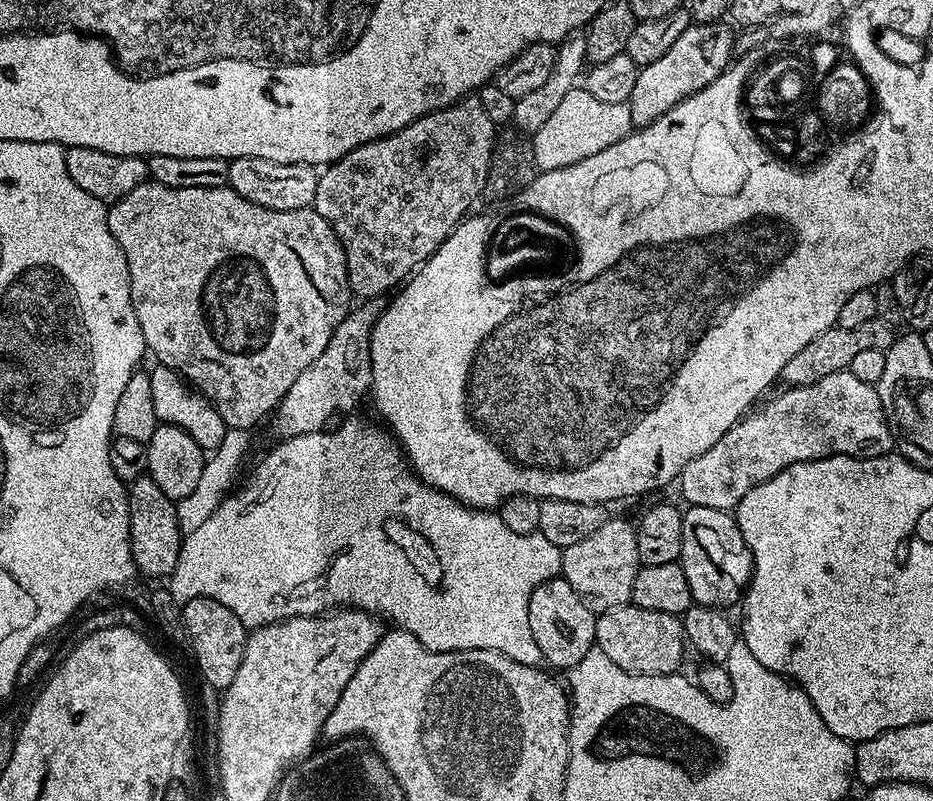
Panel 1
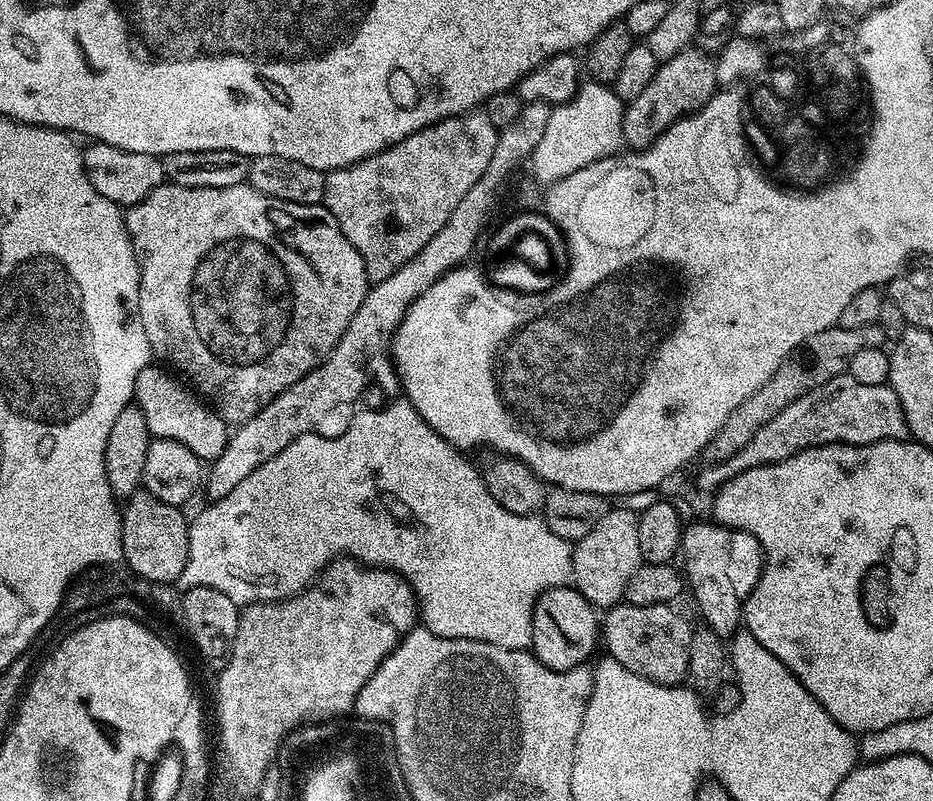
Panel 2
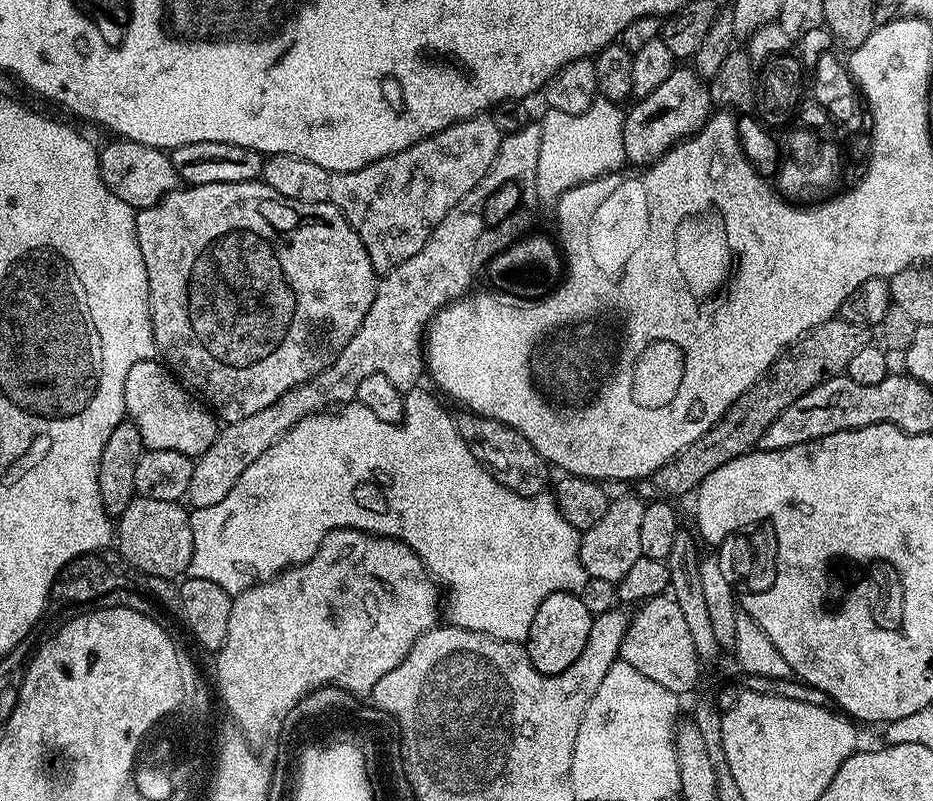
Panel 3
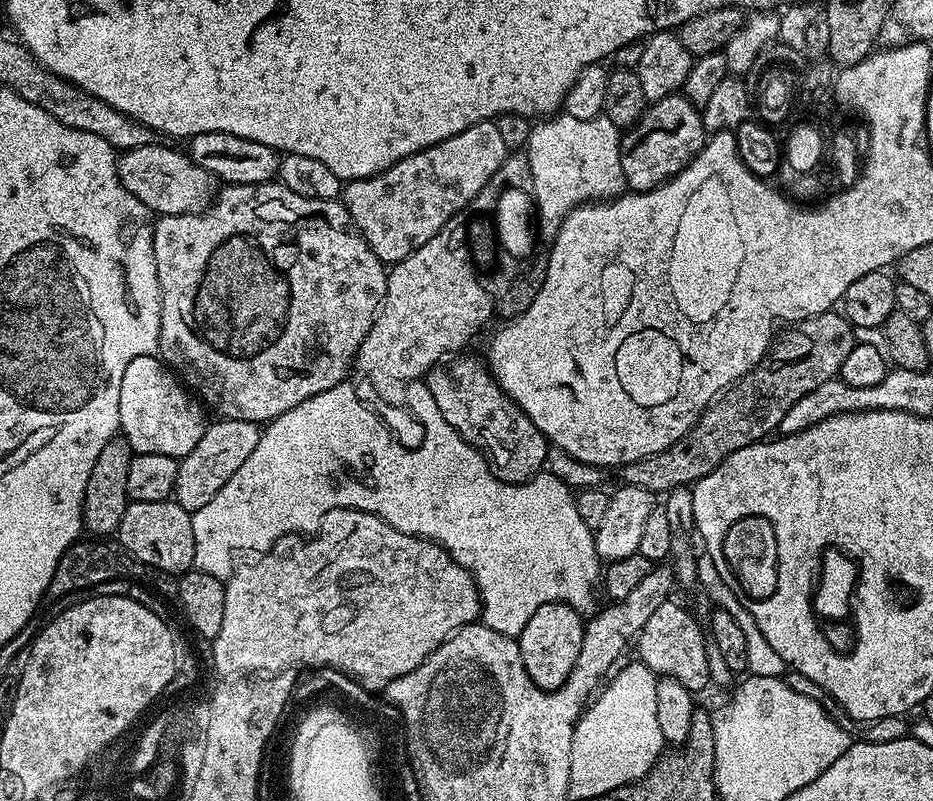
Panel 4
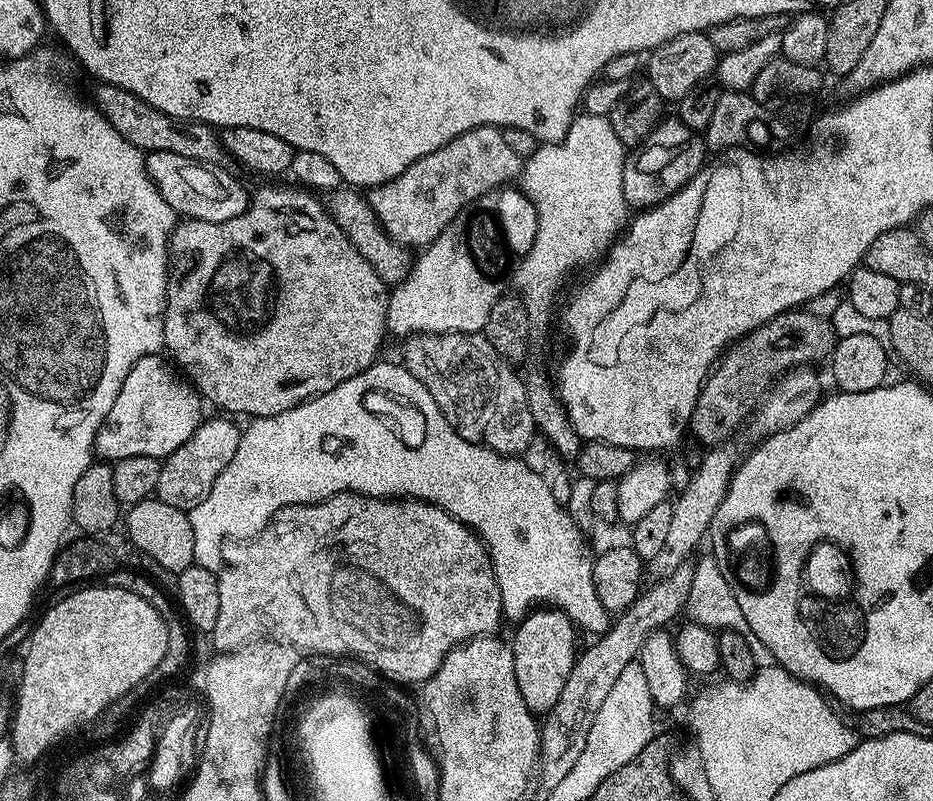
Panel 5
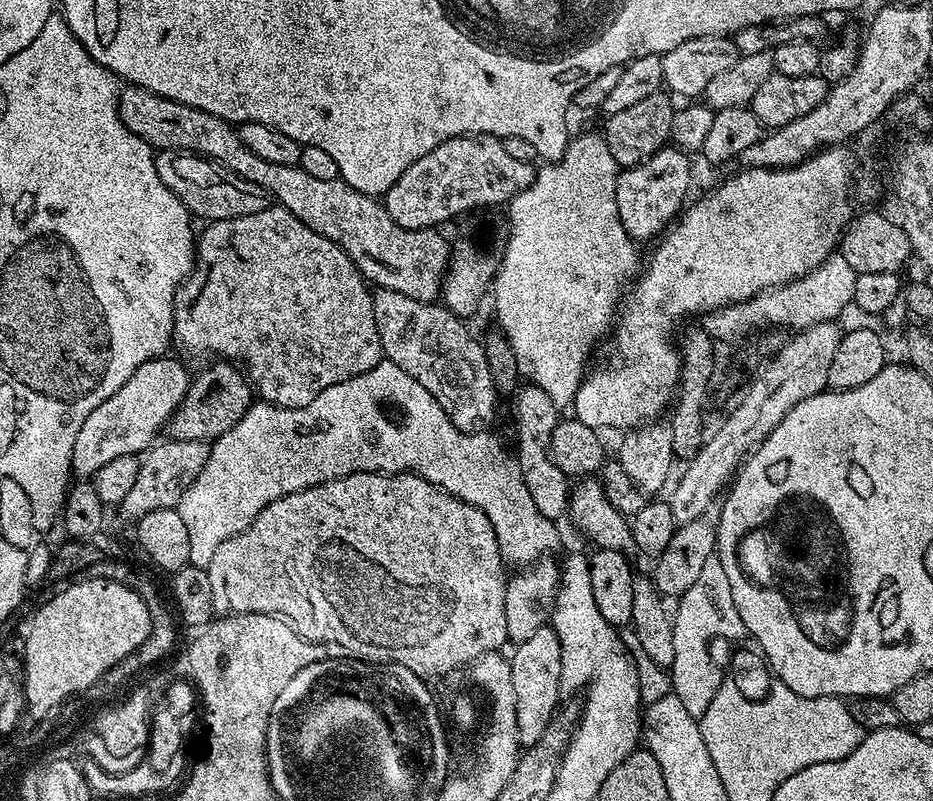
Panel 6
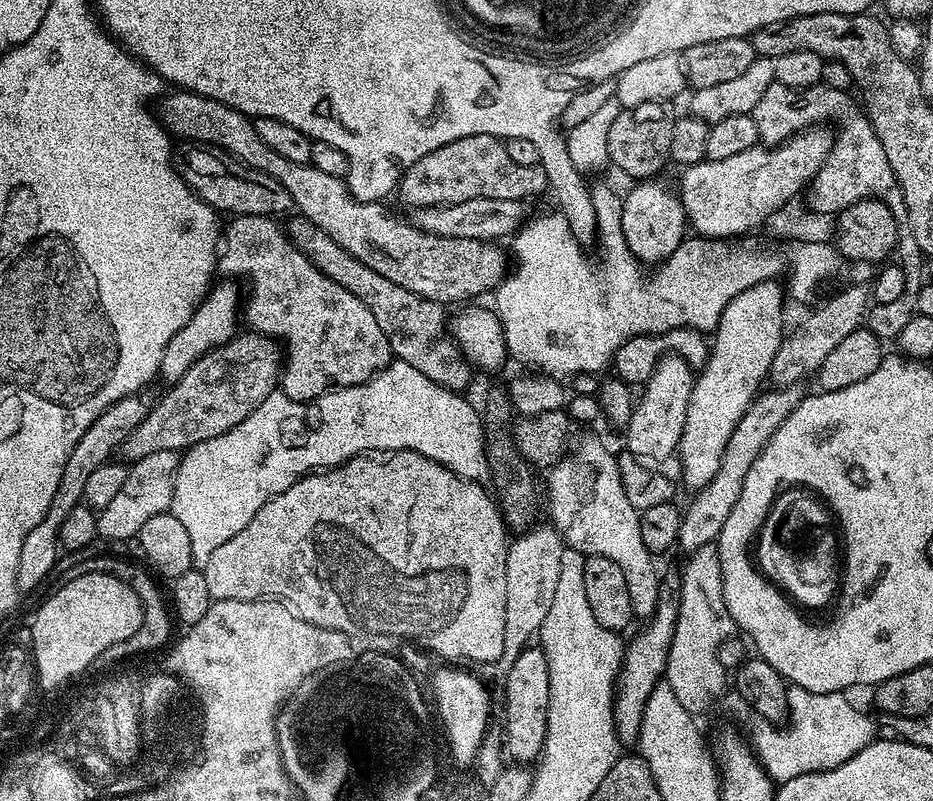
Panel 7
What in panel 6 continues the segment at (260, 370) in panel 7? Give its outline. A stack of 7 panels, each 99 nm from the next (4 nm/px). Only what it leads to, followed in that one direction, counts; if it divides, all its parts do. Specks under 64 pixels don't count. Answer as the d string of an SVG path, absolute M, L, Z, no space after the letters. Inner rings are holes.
M232 362L214 363L216 364L206 369L200 377L196 376L191 381L188 393L167 423L166 432L171 439L190 442L216 440L222 434L229 432L253 403L254 392L245 373Z

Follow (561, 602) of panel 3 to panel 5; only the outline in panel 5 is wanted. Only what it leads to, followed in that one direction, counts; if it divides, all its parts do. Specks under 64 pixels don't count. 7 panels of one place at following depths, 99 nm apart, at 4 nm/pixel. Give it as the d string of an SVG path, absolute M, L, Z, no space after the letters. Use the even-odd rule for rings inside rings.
M551 606L533 610L515 625L516 633L510 636L514 654L514 678L518 678L518 690L526 706L534 714L546 714L558 702L566 678L576 664L577 625L560 609Z

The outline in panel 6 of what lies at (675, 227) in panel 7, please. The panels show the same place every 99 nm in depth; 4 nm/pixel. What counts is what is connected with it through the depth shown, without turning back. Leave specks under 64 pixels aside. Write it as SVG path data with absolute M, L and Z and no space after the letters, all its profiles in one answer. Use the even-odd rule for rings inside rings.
M666 146L647 163L637 168L625 168L617 175L618 214L622 218L622 226L626 226L626 234L633 242L655 241L681 215L686 204L684 199L688 196L688 183L692 180L688 160L689 153L681 152L675 146Z

